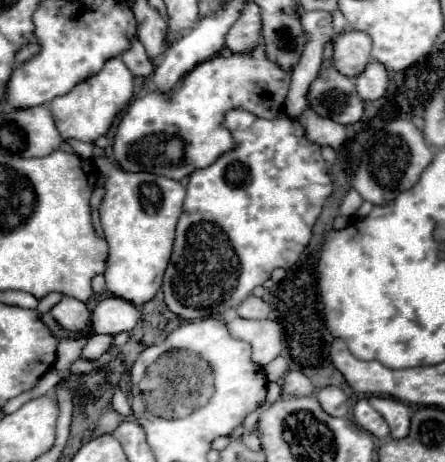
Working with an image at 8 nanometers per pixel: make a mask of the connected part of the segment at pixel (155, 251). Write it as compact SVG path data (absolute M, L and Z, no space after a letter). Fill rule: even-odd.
M99 161L101 173L107 173L107 201L103 197L99 213L105 239L109 243L107 259L107 289L133 305L143 305L161 289L163 273L169 265L175 225L183 209L185 189L179 181L155 173L129 173L113 167L109 161Z

